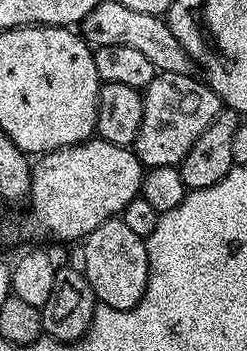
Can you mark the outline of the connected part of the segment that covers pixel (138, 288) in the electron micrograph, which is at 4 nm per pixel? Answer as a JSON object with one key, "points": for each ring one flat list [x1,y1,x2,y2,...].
{"points":[[115,217,96,225,96,229,86,235,81,247,80,270,86,276,88,285,92,285,95,300,101,306,132,309,142,300,150,276,146,240,143,236,132,233,132,229,124,225,121,217]]}

